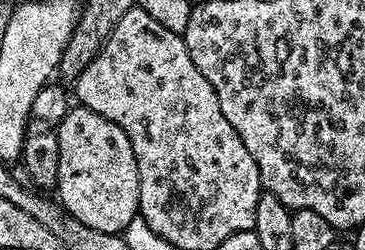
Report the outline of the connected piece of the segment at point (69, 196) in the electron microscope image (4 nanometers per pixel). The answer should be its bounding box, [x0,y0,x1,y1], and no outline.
[55,107,140,234]

